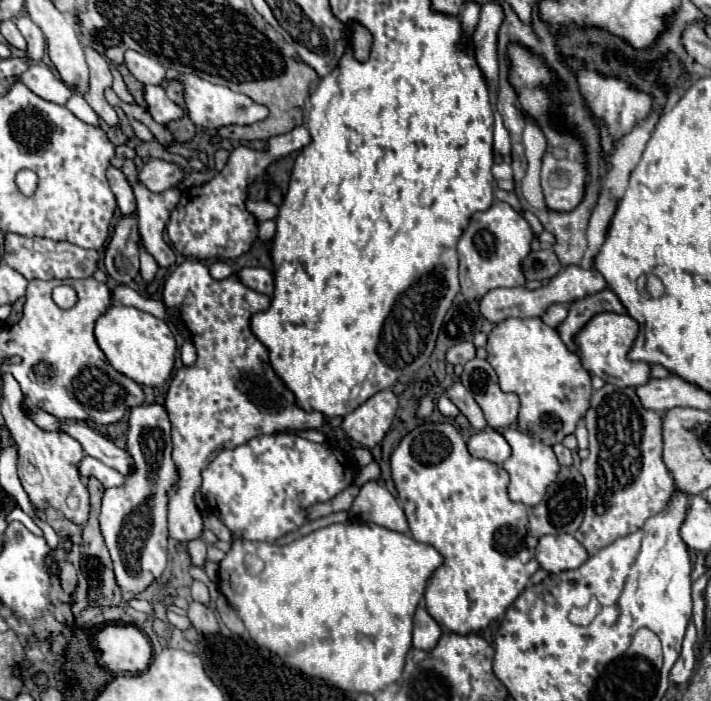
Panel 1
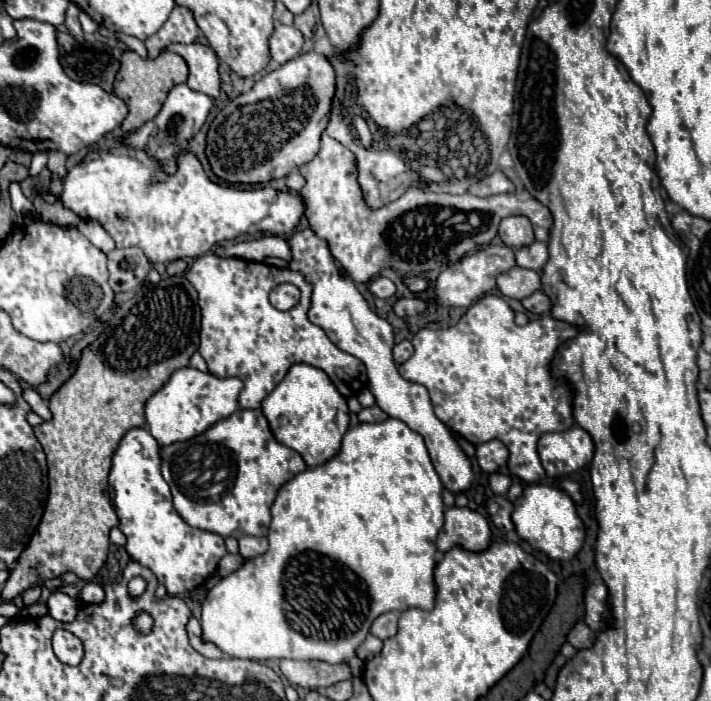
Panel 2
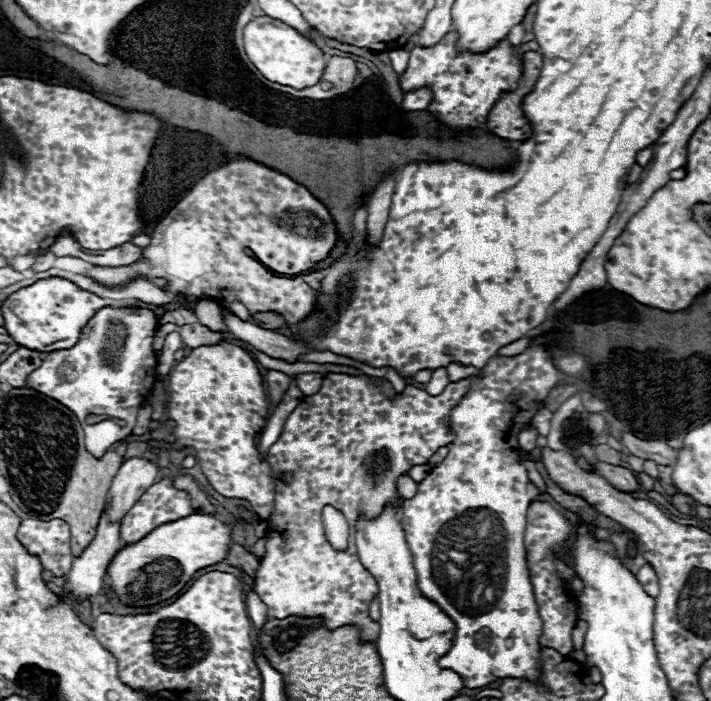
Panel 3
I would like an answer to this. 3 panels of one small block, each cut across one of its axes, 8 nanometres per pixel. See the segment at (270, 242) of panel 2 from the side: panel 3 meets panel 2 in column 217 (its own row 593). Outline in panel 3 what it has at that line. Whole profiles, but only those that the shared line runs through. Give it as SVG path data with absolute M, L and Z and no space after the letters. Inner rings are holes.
M248 592L246 606L248 606L248 616L250 616L256 632L260 632L262 624L266 624L266 620L268 620L268 608L262 604L262 600L254 592Z

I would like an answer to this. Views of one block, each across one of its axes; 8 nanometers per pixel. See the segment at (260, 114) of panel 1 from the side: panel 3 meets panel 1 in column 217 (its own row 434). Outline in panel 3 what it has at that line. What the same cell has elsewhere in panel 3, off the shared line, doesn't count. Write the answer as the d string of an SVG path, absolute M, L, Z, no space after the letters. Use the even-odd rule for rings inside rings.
M102 420L92 426L84 424L82 428L84 428L84 436L86 436L84 438L86 450L92 452L94 456L102 456L108 446L124 440L132 432L132 426L118 426L112 420Z

